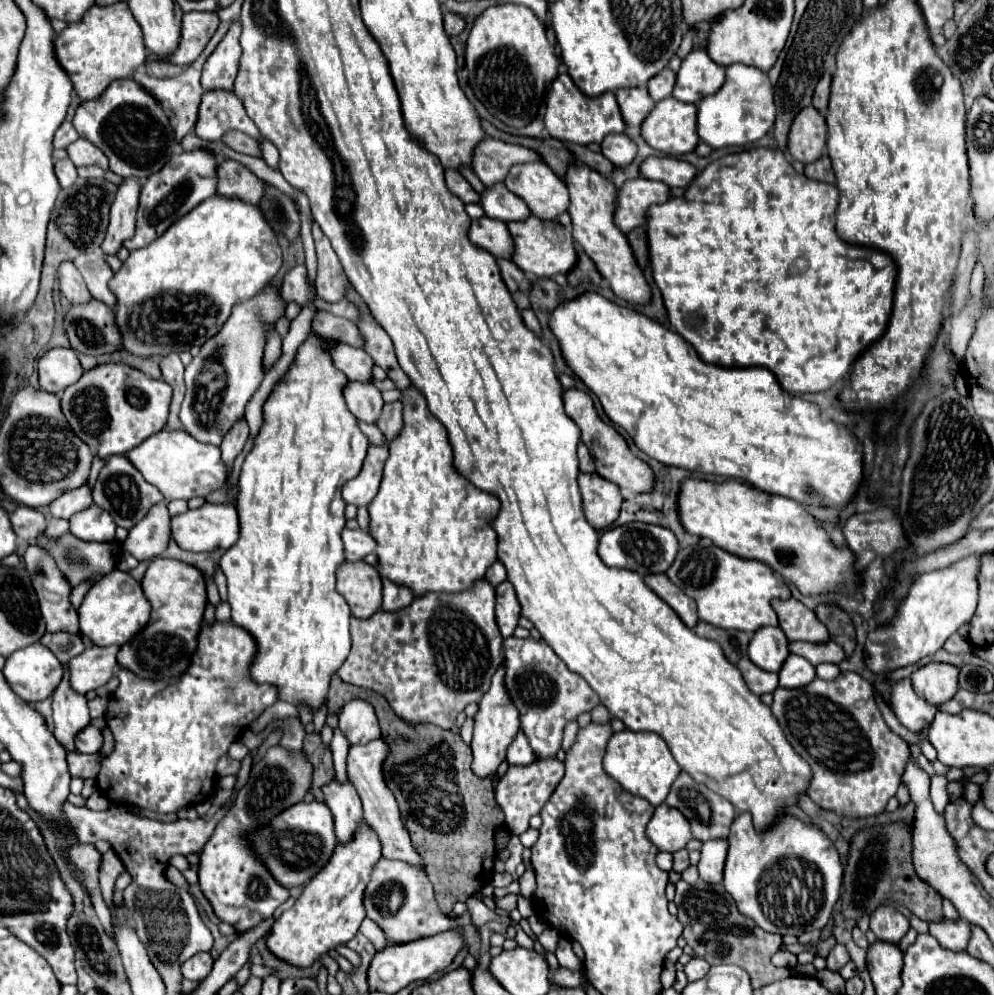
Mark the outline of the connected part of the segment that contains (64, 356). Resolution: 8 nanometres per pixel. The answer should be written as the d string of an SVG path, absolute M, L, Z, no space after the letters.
M54 347L40 359L38 373L40 373L40 387L48 393L60 395L66 387L70 387L82 377L84 369L74 349Z

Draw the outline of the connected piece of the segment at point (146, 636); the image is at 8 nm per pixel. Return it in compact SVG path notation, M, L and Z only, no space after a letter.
M158 557L150 563L142 579L142 589L152 605L152 615L148 625L126 645L122 645L118 661L124 669L136 673L142 679L168 681L172 677L180 677L188 669L190 657L198 647L198 633L208 603L204 575L198 567L184 561Z

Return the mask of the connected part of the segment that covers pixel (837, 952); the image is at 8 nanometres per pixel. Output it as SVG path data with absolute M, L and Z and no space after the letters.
M836 943L836 947L834 947L834 949L830 951L830 955L826 957L828 969L832 969L832 971L838 971L838 969L844 967L848 961L850 961L850 955L848 955L846 947L840 945L840 943Z

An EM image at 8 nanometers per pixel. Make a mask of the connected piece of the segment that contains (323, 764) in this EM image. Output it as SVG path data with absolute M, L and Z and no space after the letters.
M316 733L306 735L302 749L304 749L306 759L312 763L312 787L310 787L310 791L316 797L316 801L324 801L322 787L328 785L334 777L332 751L322 745L320 735L316 735Z

